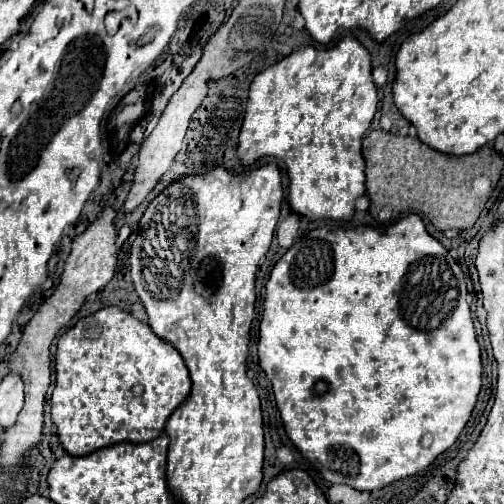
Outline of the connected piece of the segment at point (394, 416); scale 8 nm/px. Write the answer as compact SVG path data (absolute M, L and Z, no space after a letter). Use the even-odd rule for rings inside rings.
M409 214L393 226L359 226L351 230L317 228L307 232L283 254L283 258L271 272L259 335L259 366L273 384L277 410L281 414L289 440L307 460L321 464L321 476L327 482L347 484L363 492L373 492L389 486L395 480L417 474L419 470L427 468L441 452L453 446L467 420L471 418L477 394L481 390L481 350L467 304L465 276L459 264L451 256L447 256L443 244L439 244L425 230L425 224L417 214ZM423 436L431 436L431 442L421 442Z

